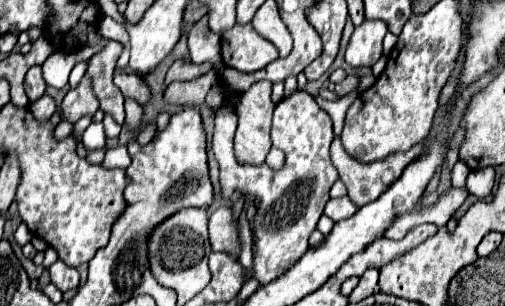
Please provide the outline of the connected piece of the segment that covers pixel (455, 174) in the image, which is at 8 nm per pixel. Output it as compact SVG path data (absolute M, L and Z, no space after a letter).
M457 162L457 164L453 166L453 172L451 172L451 182L453 182L453 186L455 186L455 188L463 188L467 176L469 176L469 168L467 168L467 164Z

